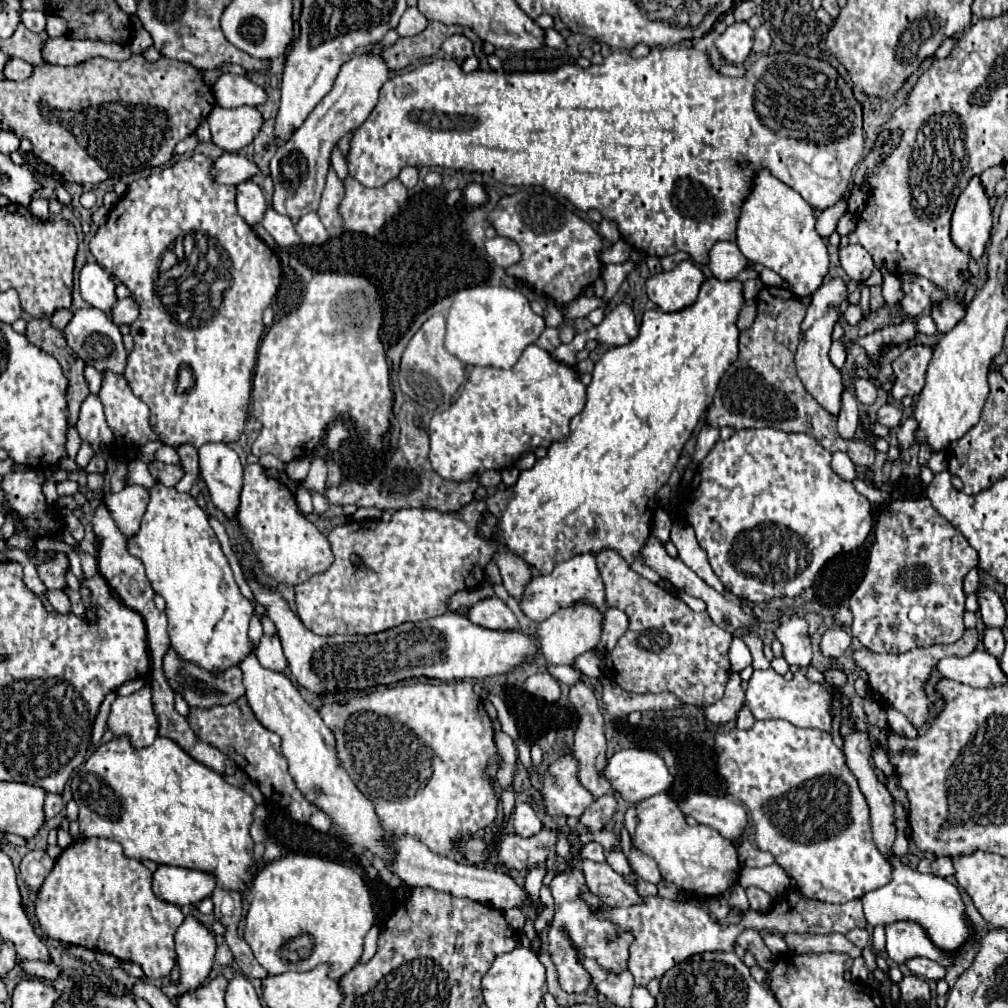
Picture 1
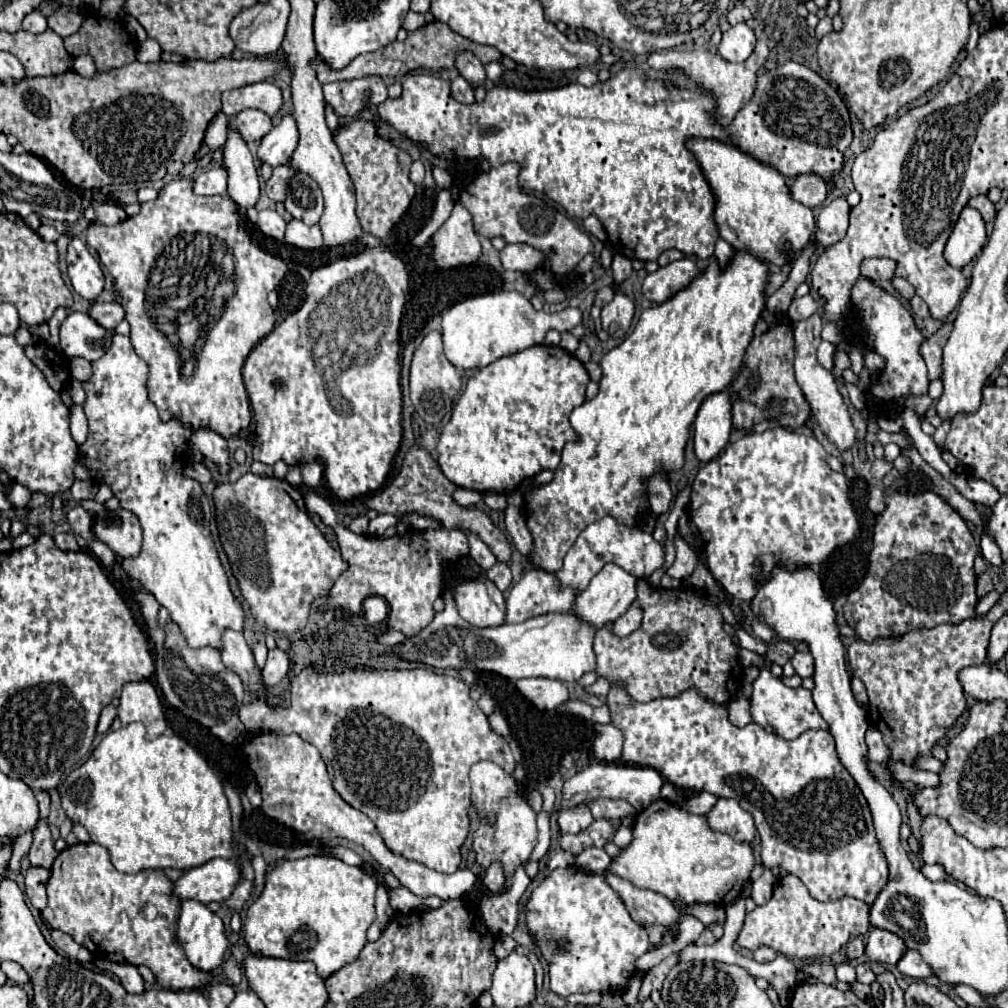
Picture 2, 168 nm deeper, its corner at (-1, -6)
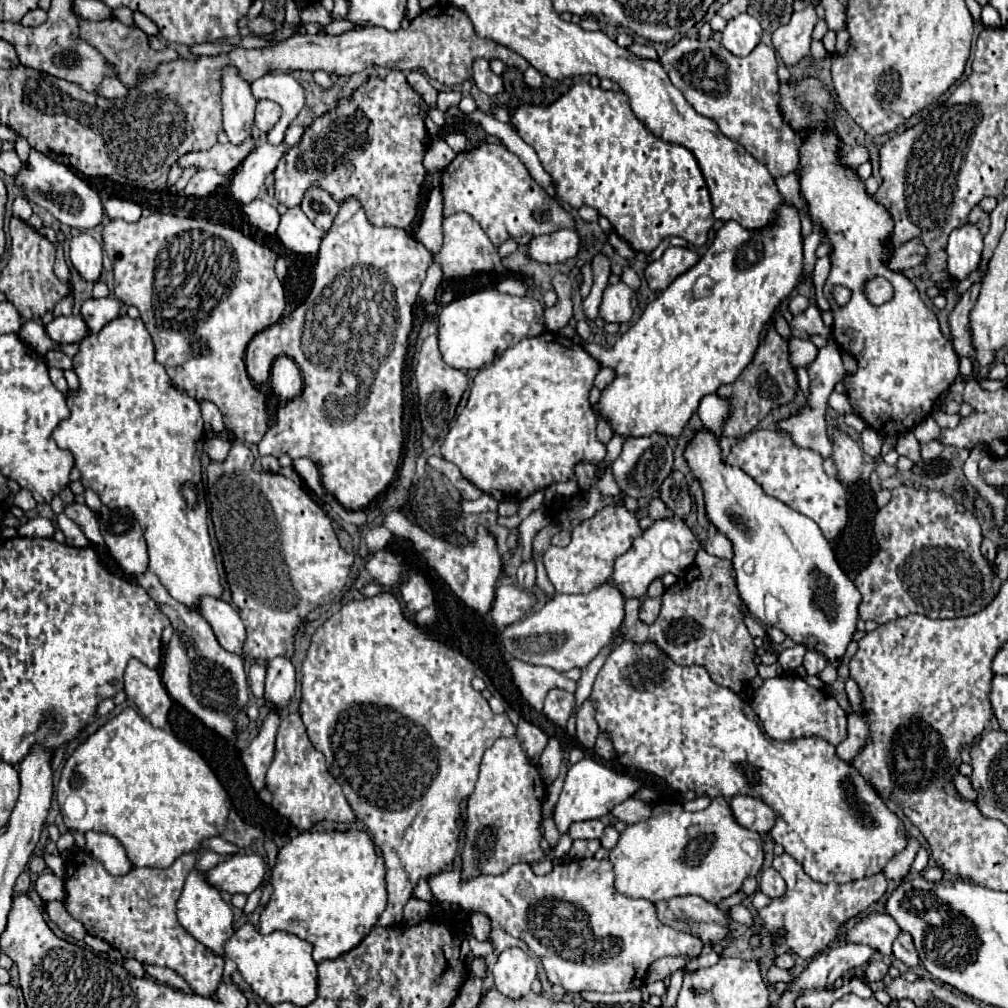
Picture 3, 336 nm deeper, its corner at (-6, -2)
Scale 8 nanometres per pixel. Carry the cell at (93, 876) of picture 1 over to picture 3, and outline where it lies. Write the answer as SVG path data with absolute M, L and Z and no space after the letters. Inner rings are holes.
M74 852L68 856L66 866L64 882L68 894L64 904L68 912L86 926L88 934L106 940L120 950L122 956L170 968L180 974L196 994L210 996L222 980L224 958L208 952L208 948L190 936L176 920L176 902L182 894L186 874L194 868L196 860L196 852L186 852L168 868L134 868L126 876L112 876L100 862L92 860L88 852Z

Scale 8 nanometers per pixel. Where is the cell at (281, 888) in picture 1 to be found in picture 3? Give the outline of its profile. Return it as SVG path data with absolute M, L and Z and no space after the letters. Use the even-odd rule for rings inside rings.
M346 830L346 832L300 832L278 852L276 866L272 870L272 898L260 916L260 932L270 934L276 930L296 934L298 938L314 946L314 962L326 958L338 958L346 950L352 950L378 922L386 908L386 868L384 858L376 852L376 846L368 832Z

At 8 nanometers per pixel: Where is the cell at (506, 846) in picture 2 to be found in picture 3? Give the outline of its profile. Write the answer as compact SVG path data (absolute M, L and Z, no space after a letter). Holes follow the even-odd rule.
M516 734L508 736L508 738L498 738L486 750L486 754L482 758L476 788L468 798L464 848L462 848L462 870L460 870L462 882L472 880L480 874L504 874L510 866L514 866L518 862L534 864L534 862L544 860L544 852L540 850L542 832L538 830L540 820L542 820L540 810L542 810L544 796L546 796L546 784L544 784L538 768L528 760L520 738Z

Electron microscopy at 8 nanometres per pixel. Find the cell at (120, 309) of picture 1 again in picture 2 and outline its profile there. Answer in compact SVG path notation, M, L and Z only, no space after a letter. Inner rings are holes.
M95 302L95 304L91 306L91 310L89 310L89 316L91 316L93 320L97 320L103 328L107 328L107 330L113 332L113 330L117 328L117 324L125 318L125 310L123 310L123 306L117 304L117 302L113 302L113 304Z

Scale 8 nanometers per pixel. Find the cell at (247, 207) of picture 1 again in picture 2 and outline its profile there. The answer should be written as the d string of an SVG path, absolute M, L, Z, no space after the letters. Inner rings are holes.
M229 130L223 154L225 168L229 172L227 194L237 202L237 206L255 206L259 200L259 176L253 156L237 132Z

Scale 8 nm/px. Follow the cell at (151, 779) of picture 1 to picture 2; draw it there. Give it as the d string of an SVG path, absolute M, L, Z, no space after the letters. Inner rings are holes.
M141 722L107 732L91 758L65 778L63 788L61 804L67 816L81 822L91 840L111 852L111 862L119 872L135 874L149 868L191 870L217 856L225 860L233 858L231 810L221 780L197 750L176 734L163 734L147 742Z

